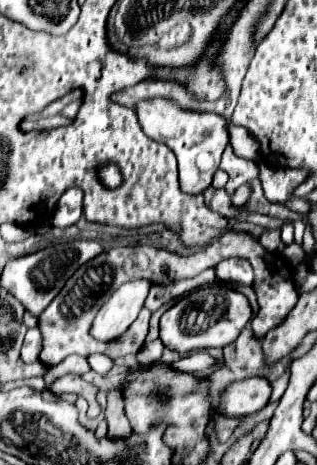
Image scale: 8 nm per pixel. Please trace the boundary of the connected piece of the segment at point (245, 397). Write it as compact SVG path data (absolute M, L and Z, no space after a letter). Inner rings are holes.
M249 377L231 383L221 399L221 413L225 417L251 415L263 409L271 399L271 383L267 377Z

